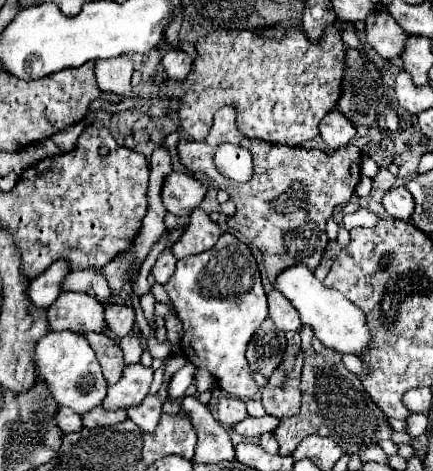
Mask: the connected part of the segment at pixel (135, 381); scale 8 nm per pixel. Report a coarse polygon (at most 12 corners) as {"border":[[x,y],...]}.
{"border":[[127,365],[119,383],[107,387],[103,409],[139,405],[151,387],[153,369]]}

